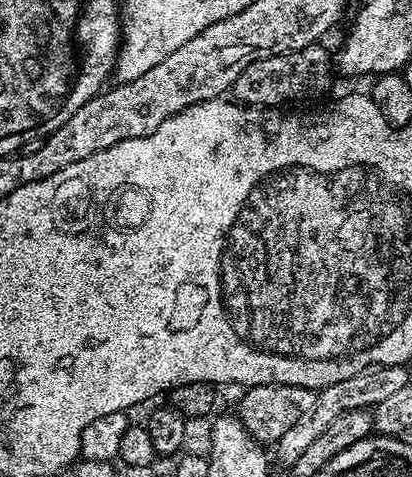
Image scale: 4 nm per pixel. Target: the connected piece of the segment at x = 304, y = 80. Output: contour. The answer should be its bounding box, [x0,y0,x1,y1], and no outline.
[232,42,335,108]

